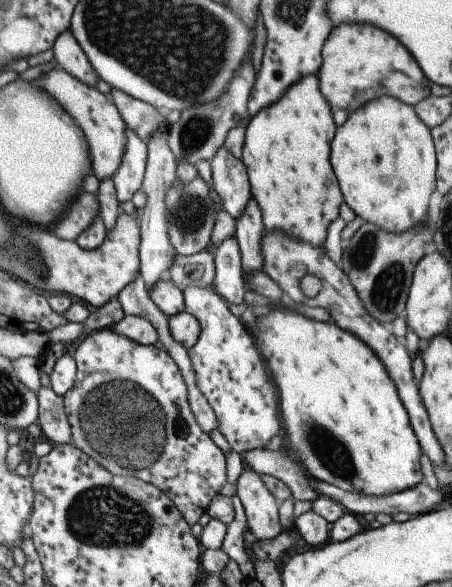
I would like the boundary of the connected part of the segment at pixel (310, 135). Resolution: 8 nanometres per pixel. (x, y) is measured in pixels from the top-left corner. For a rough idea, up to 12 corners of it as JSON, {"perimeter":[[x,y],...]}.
{"perimeter":[[314,76],[244,128],[263,230],[318,248],[343,200]]}

